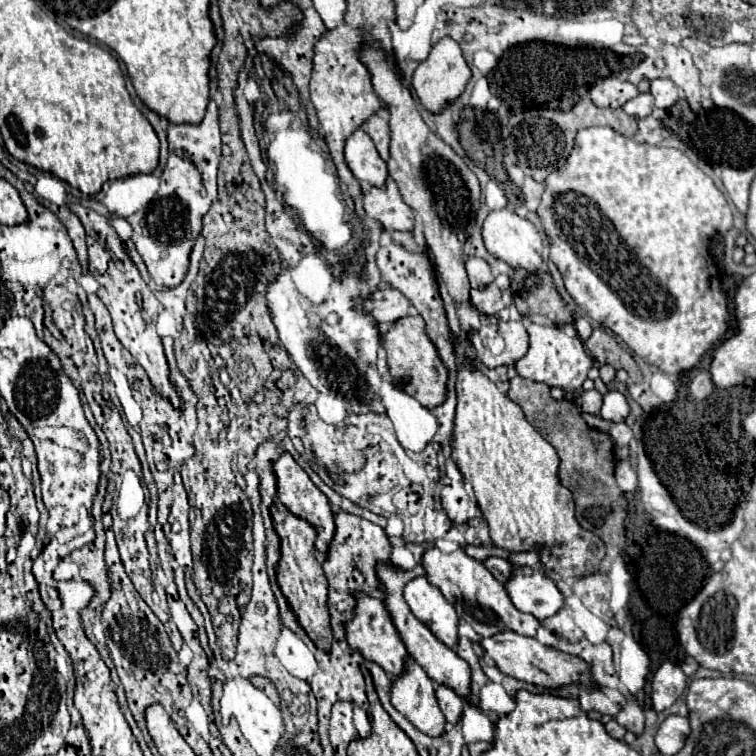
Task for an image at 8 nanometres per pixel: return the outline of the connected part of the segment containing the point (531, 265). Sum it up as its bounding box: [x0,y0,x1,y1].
[482,209,542,271]

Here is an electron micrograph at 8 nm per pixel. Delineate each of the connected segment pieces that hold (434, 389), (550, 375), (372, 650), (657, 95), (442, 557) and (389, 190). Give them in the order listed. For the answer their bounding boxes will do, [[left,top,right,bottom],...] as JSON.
[[382,315,446,409],[516,321,592,391],[344,591,408,677],[650,79,680,109],[420,547,540,637],[364,179,414,231]]

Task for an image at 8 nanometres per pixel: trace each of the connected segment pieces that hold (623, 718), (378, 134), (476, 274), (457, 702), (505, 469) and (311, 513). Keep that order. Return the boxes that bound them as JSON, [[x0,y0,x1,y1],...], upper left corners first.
[[616,699,644,735],[364,109,390,161],[466,257,494,289],[436,685,464,725],[450,331,604,577],[274,453,334,553]]

